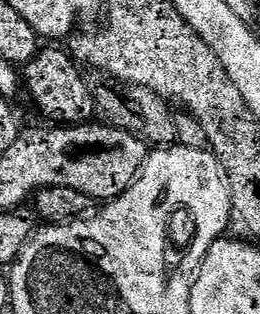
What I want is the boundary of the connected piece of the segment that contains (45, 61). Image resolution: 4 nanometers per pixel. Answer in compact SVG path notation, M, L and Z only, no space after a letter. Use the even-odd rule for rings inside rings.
M43 46L40 47L39 53L33 57L31 61L22 69L21 80L27 88L31 91L31 96L35 99L35 104L48 116L48 121L62 122L67 126L74 126L77 124L86 124L94 121L97 116L97 109L95 106L95 94L92 85L87 85L87 80L82 76L80 65L71 59L70 51L59 49L59 46Z

